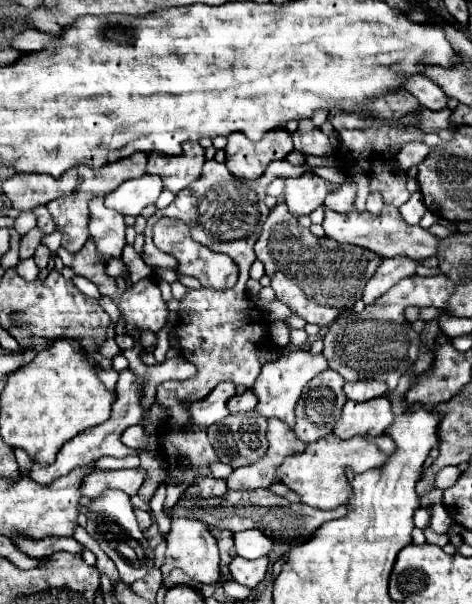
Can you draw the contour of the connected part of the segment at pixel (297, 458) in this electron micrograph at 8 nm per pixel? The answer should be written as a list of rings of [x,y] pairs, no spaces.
[[[327,434],[327,438],[319,438],[305,446],[303,452],[291,454],[279,466],[277,480],[283,482],[289,490],[299,494],[301,504],[317,508],[317,510],[333,510],[351,498],[351,486],[345,478],[345,466],[355,472],[365,472],[371,468],[379,468],[385,464],[389,454],[395,450],[395,444],[389,436],[355,436],[351,440],[339,440],[335,434]]]

